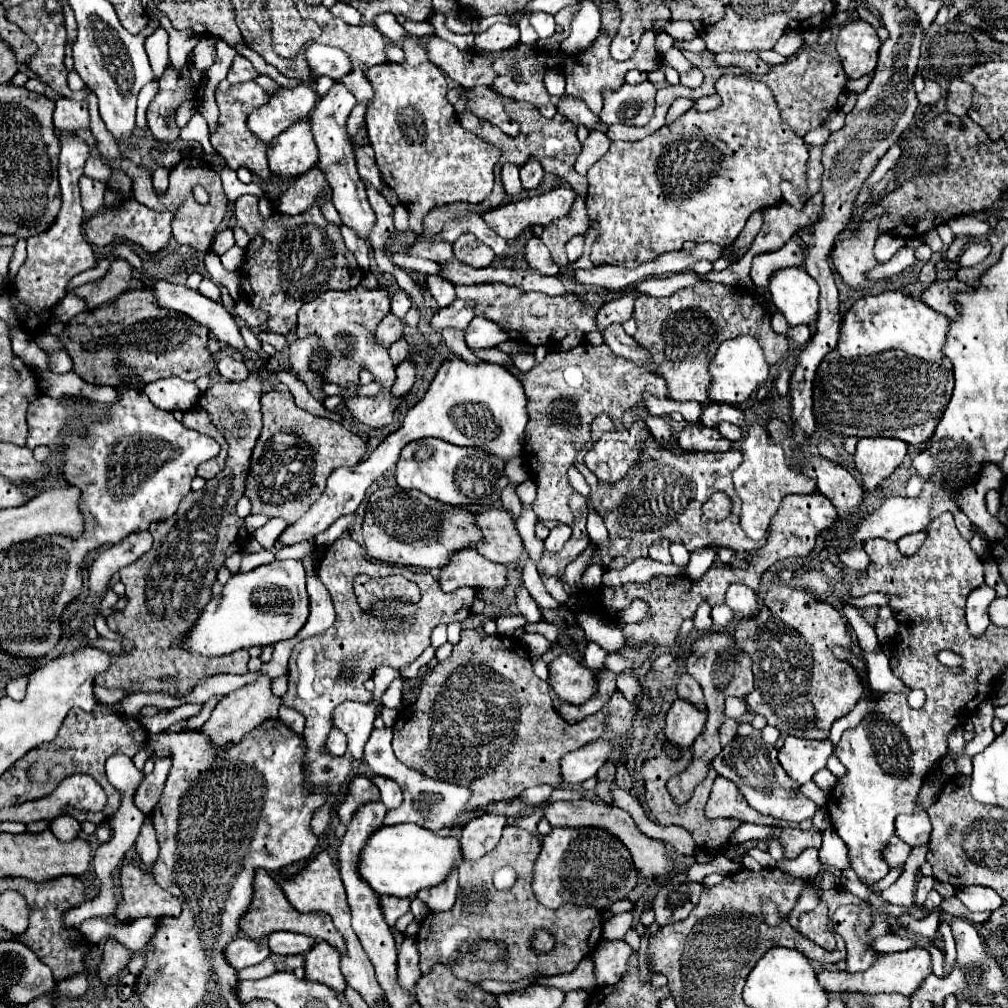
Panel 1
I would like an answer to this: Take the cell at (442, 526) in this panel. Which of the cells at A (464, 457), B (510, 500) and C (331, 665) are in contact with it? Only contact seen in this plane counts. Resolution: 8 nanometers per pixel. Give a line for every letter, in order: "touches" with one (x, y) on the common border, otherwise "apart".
A: touches (427, 495)
B: apart
C: touches (420, 569)

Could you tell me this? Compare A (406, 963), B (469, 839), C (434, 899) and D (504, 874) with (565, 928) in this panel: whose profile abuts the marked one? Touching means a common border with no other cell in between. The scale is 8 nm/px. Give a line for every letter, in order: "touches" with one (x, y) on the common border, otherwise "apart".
A: touches (419, 955)
B: touches (491, 850)
C: touches (456, 895)
D: touches (497, 870)

